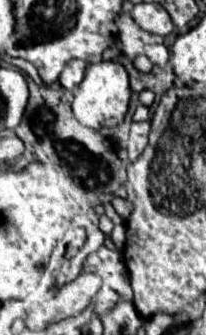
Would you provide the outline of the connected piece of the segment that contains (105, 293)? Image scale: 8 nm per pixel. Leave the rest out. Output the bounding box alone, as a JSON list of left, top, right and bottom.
[95,287,121,317]

